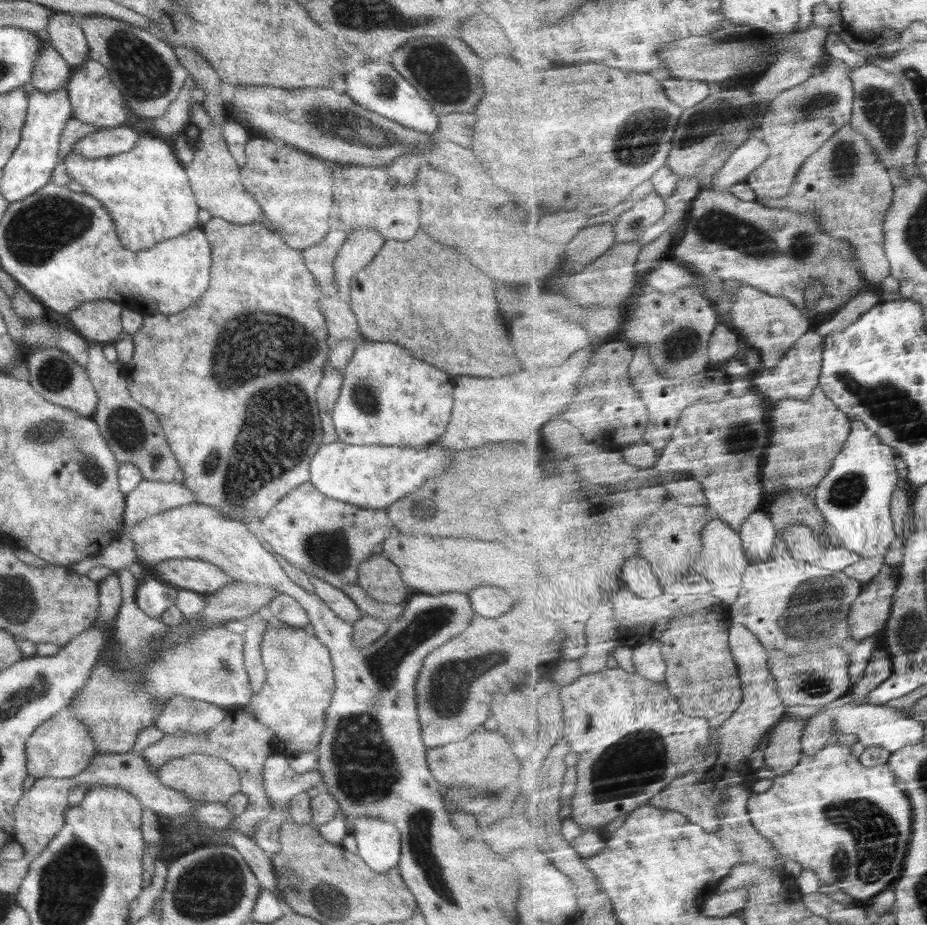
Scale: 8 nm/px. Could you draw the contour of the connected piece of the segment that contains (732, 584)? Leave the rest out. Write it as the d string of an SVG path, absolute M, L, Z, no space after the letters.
M714 518L704 530L705 551L702 552L700 560L701 573L713 585L712 594L719 597L723 602L733 606L740 596L744 586L744 574L750 568L750 562L746 560L744 540L740 532L736 532L731 524L724 522L721 518Z

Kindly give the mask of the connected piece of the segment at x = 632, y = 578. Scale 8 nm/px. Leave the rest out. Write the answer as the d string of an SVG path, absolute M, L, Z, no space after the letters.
M635 557L626 562L624 581L626 588L644 598L654 598L664 594L664 584L654 571L654 565L644 557Z

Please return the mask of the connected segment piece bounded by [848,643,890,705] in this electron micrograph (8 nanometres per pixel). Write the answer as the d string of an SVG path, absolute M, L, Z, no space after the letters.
M880 643L875 645L872 660L870 660L862 679L853 685L853 690L848 694L855 698L854 705L866 704L869 694L882 686L890 675L889 653L881 649Z

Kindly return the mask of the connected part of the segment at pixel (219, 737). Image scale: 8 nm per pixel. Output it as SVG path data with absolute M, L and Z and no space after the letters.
M226 707L227 718L219 722L215 728L206 732L190 732L184 734L164 735L158 742L141 750L141 755L154 768L161 767L166 761L173 758L186 756L187 754L209 754L217 756L230 763L240 775L241 791L248 797L248 804L239 814L238 818L229 825L229 828L243 832L246 836L253 838L256 825L266 819L271 809L271 802L267 797L263 783L263 766L270 754L270 738L272 732L266 724L261 724L257 717L247 711Z

